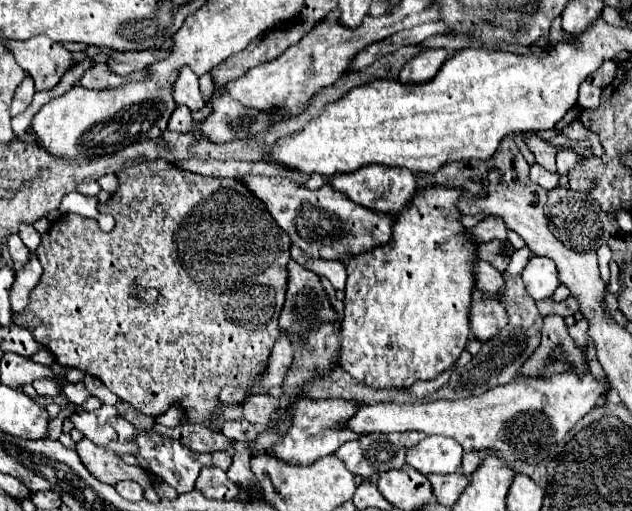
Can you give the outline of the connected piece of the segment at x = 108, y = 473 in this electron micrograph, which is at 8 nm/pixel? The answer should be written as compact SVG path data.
M83 438L77 446L75 446L79 458L83 460L85 468L95 474L101 482L109 482L115 484L119 480L128 478L140 484L145 490L152 485L151 474L147 474L143 468L139 466L127 466L119 460L119 456L103 446L93 444L91 440Z

